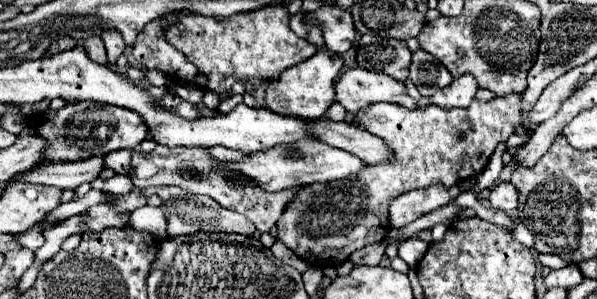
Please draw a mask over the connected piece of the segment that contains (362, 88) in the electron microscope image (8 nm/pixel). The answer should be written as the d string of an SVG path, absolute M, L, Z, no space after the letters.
M362 68L346 70L336 82L336 100L350 112L358 114L360 110L376 102L394 102L406 108L414 108L414 98L406 94L404 82L398 82L386 74L368 72Z

